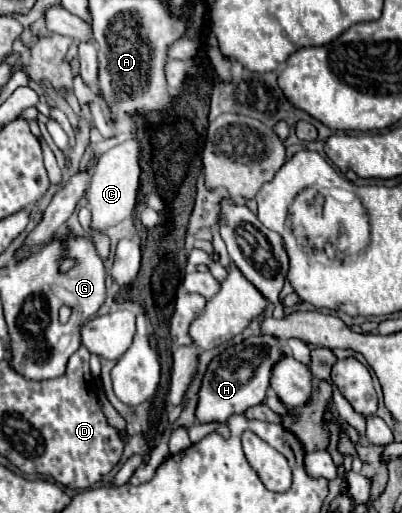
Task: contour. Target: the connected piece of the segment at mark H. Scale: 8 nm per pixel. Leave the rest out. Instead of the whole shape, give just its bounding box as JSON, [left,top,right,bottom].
[195,334,287,424]

